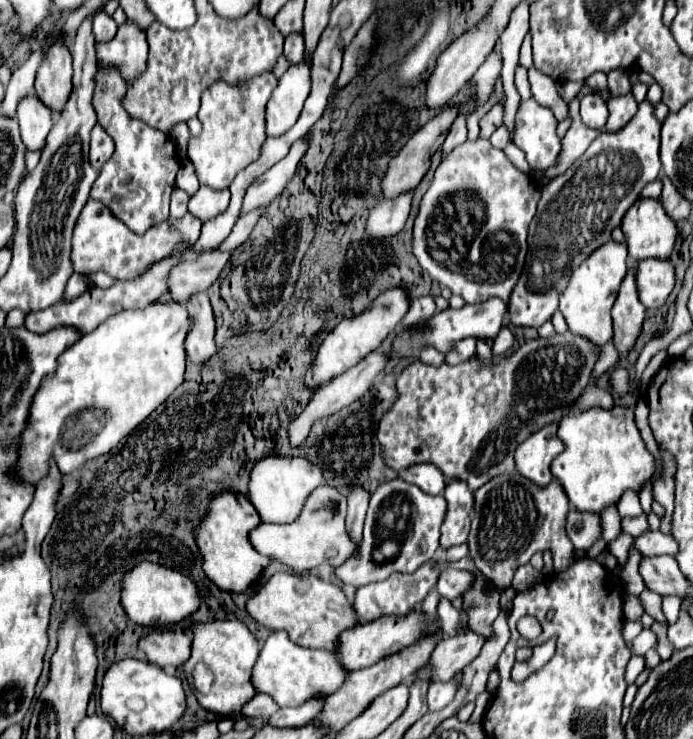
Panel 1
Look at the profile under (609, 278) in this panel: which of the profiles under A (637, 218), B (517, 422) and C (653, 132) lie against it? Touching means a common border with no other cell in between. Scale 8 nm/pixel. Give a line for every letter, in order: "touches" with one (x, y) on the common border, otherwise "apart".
A: touches (627, 251)
B: touches (583, 338)
C: touches (578, 266)

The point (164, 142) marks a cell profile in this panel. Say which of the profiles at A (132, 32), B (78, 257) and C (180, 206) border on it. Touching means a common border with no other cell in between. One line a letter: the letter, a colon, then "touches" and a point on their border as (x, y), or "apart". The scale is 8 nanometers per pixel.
A: touches (116, 69)
B: touches (123, 222)
C: touches (170, 201)

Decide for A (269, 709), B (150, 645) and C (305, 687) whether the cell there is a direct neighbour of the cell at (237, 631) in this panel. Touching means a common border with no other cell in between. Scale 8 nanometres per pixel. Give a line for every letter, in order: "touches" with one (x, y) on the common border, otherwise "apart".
A: touches (247, 702)
B: touches (190, 649)
C: touches (252, 671)

